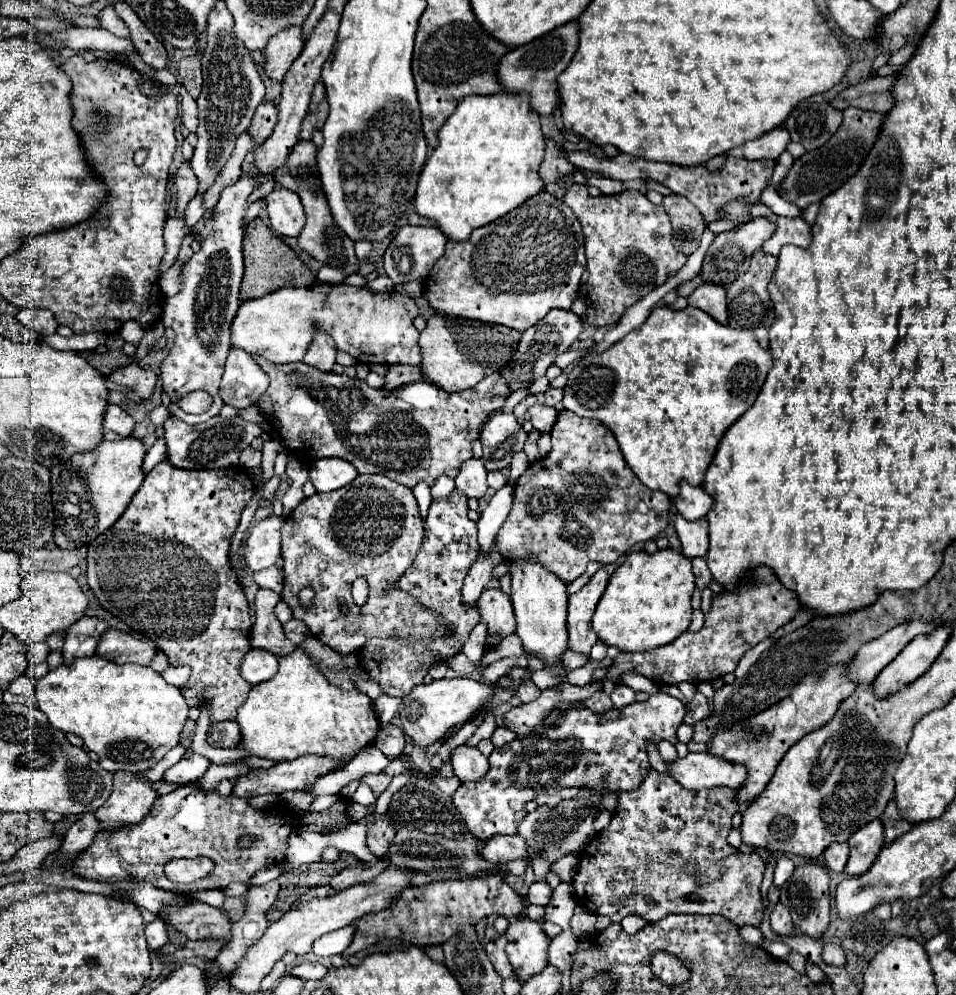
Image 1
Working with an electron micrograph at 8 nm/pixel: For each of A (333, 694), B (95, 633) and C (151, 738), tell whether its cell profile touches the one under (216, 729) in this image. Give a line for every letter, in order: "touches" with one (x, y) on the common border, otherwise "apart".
A: touches (239, 732)
B: apart
C: apart

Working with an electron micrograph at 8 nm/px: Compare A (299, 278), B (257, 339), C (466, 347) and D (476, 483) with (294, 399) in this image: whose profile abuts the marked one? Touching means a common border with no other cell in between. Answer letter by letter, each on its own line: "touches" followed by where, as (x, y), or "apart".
A: apart
B: touches (276, 363)
C: touches (464, 388)
D: touches (461, 465)

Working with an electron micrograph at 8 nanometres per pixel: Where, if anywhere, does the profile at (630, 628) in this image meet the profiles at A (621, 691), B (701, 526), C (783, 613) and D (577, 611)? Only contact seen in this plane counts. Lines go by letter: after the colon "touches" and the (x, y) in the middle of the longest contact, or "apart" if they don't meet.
A: apart
B: touches (685, 555)
C: touches (655, 647)
D: touches (596, 608)

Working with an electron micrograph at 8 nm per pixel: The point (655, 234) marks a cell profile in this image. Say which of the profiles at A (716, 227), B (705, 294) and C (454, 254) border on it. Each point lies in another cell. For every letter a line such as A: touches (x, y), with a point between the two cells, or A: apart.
A: apart
B: apart
C: touches (583, 243)

